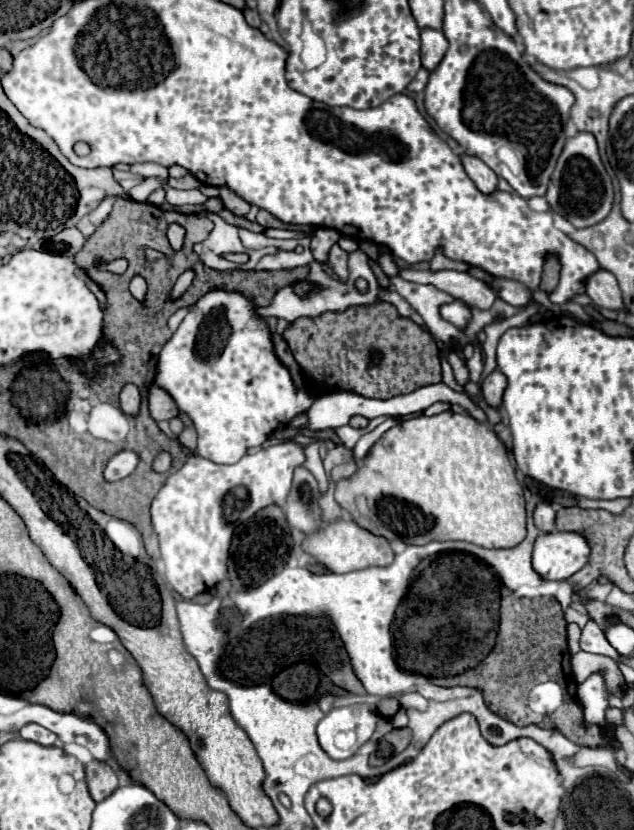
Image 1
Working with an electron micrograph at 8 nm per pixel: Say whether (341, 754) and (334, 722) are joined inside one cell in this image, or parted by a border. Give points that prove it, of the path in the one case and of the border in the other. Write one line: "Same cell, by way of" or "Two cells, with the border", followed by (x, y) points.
Same cell, by way of (340, 754), (329, 746)

